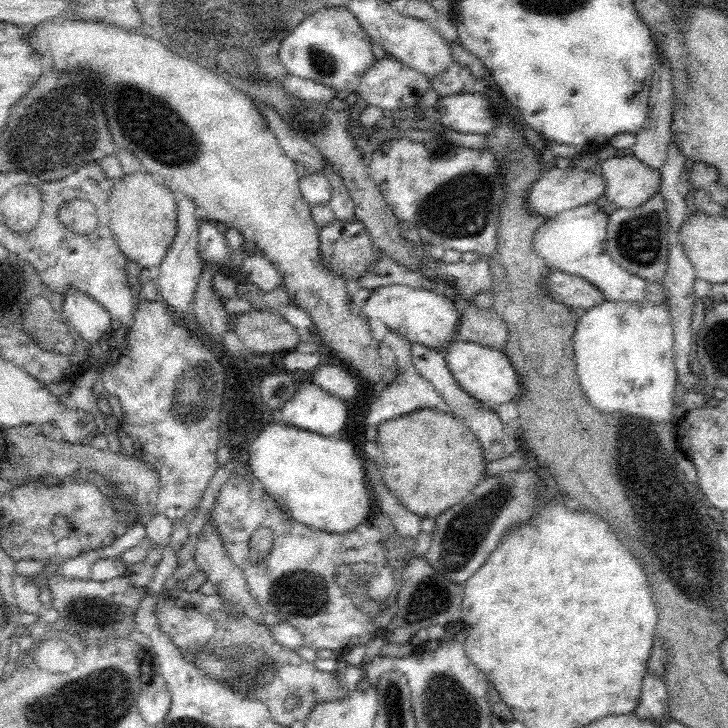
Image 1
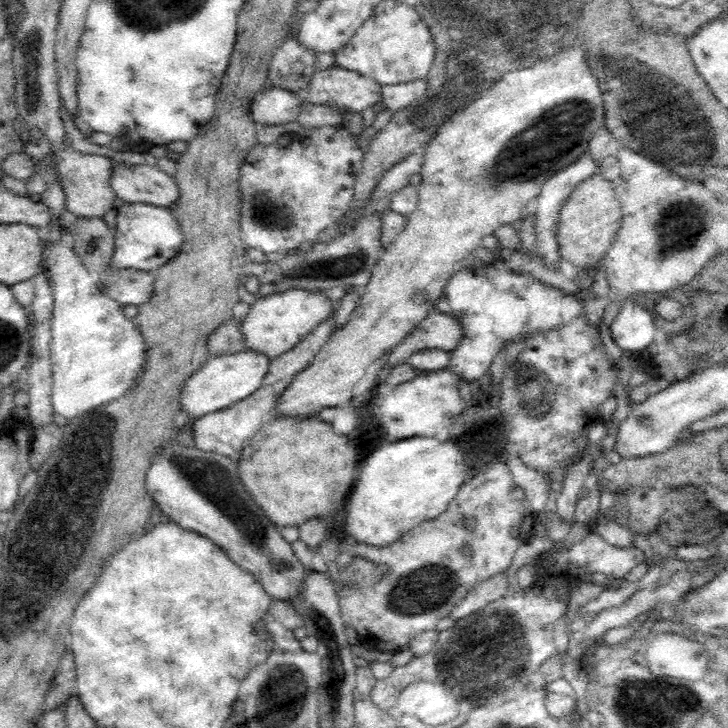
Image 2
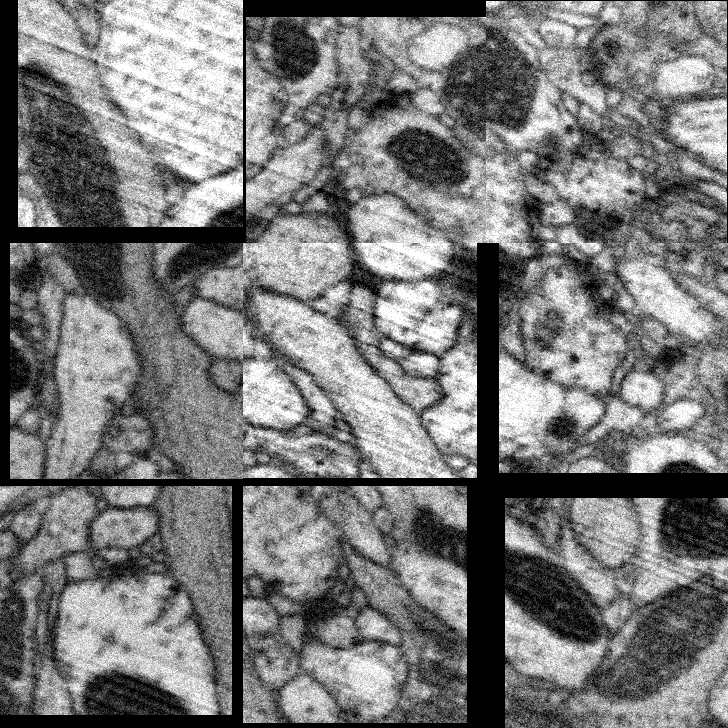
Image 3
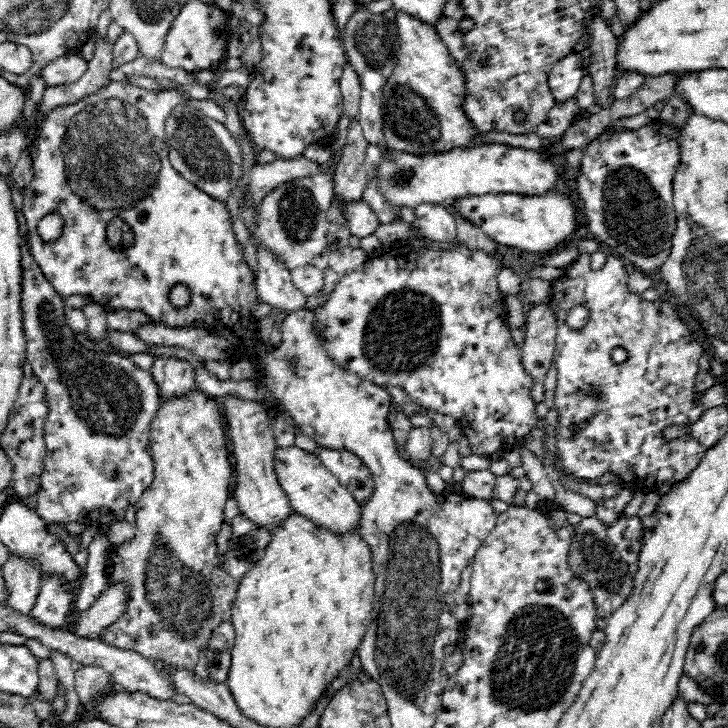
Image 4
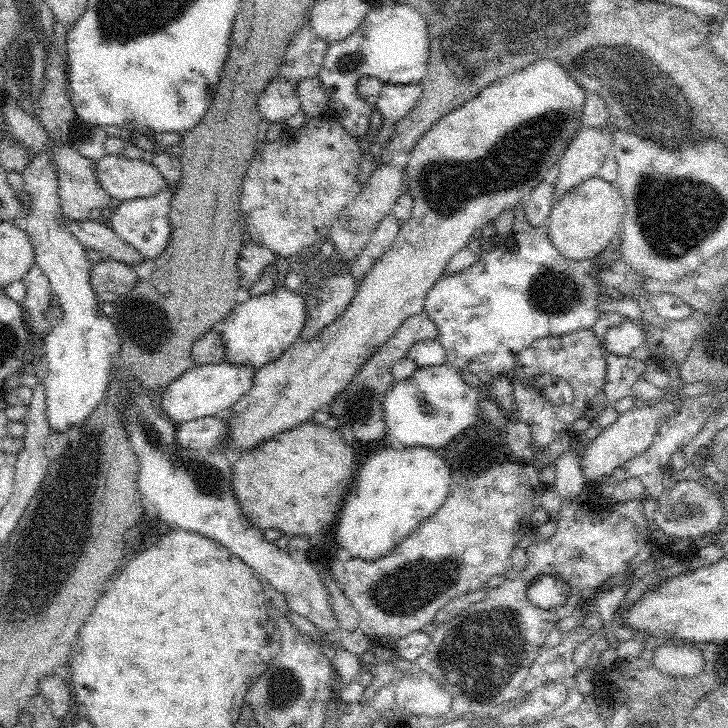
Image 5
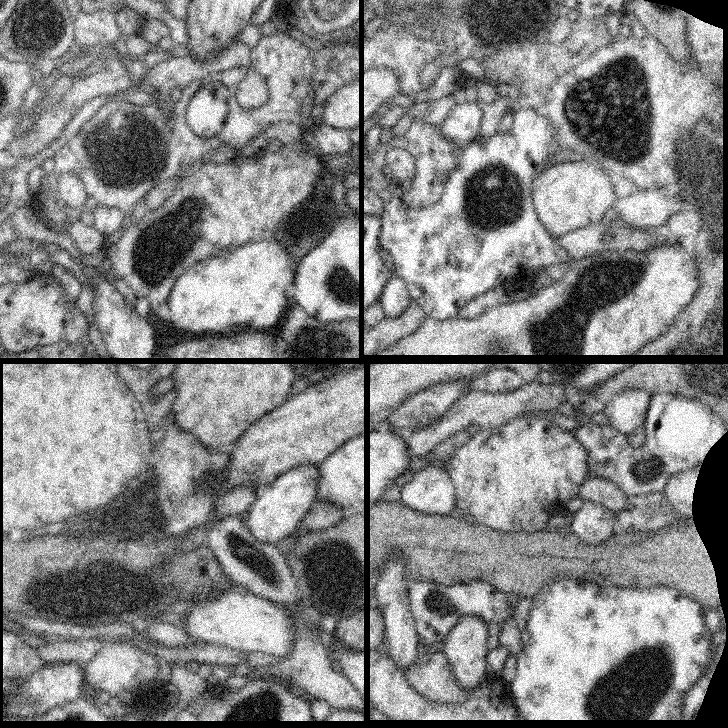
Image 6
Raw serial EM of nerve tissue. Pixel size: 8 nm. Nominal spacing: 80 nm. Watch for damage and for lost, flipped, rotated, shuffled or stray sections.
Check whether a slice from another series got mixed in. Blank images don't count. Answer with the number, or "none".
4

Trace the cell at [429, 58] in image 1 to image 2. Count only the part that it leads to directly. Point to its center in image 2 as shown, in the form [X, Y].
[335, 19]

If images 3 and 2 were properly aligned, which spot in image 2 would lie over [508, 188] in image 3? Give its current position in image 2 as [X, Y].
[504, 544]

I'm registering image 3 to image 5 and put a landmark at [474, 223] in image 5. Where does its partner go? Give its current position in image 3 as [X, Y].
[453, 502]

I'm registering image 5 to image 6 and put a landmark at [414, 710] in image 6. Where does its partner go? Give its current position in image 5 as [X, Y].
[43, 205]

